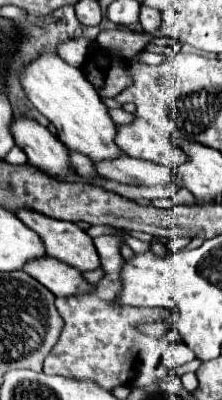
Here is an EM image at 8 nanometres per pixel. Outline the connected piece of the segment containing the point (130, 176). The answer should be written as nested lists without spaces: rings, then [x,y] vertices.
[[[128,155],[116,157],[114,161],[104,161],[102,165],[94,165],[94,169],[100,177],[128,185],[168,185],[174,181],[172,169]]]

